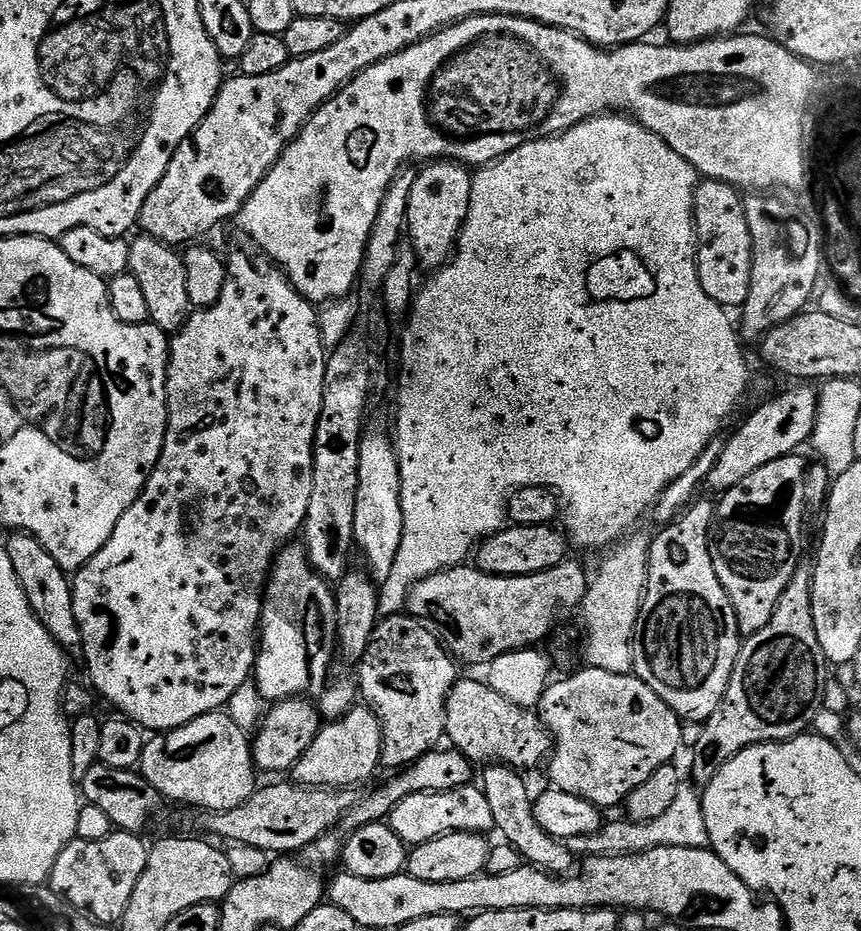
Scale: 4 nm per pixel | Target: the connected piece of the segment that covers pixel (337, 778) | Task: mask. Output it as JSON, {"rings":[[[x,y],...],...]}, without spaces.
{"rings":[[[353,706],[347,714],[325,723],[310,742],[306,754],[294,769],[295,783],[301,786],[352,788],[371,778],[380,768],[382,730],[378,718],[367,706]]]}

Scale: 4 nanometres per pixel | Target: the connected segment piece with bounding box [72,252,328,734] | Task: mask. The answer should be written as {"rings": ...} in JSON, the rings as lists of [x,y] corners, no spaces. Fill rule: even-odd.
{"rings":[[[236,252],[231,257],[227,257],[226,263],[228,266],[228,277],[226,278],[226,286],[222,286],[222,298],[218,298],[218,302],[214,302],[214,306],[202,308],[193,311],[189,316],[188,321],[181,326],[179,332],[171,337],[170,347],[168,349],[168,429],[166,430],[166,438],[164,439],[164,449],[160,455],[160,460],[152,469],[147,485],[139,498],[134,502],[134,506],[130,506],[130,510],[126,510],[126,514],[122,514],[122,518],[118,522],[118,526],[114,526],[114,534],[110,534],[110,538],[106,542],[106,546],[102,546],[102,550],[98,550],[98,554],[94,554],[94,558],[90,558],[90,562],[86,562],[79,572],[75,573],[72,580],[72,597],[74,598],[74,618],[78,622],[78,630],[82,634],[82,660],[88,663],[88,676],[92,679],[91,687],[104,700],[109,700],[114,707],[117,708],[121,717],[127,718],[133,724],[139,724],[141,729],[147,730],[152,734],[163,734],[174,730],[178,726],[186,726],[186,722],[194,722],[194,718],[202,718],[202,714],[210,714],[211,712],[219,712],[232,700],[232,695],[243,686],[244,683],[249,683],[250,677],[253,675],[256,666],[256,653],[258,651],[258,629],[261,627],[260,616],[264,612],[264,590],[268,586],[268,577],[272,575],[272,565],[276,562],[276,557],[281,548],[285,547],[293,539],[292,536],[301,531],[304,527],[304,519],[306,518],[306,506],[310,506],[310,490],[312,489],[312,449],[316,447],[316,427],[318,426],[318,418],[322,414],[322,402],[324,401],[324,383],[326,382],[326,370],[328,369],[328,356],[326,355],[326,341],[320,335],[320,318],[317,309],[314,307],[311,300],[305,298],[299,290],[292,284],[292,281],[284,275],[284,269],[279,264],[273,262],[267,255],[259,254],[255,256],[252,252]]]}

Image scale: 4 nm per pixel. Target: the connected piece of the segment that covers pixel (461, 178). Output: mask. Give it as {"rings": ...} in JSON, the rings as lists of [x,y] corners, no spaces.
{"rings":[[[437,160],[423,165],[424,168],[416,176],[412,189],[408,192],[407,235],[416,249],[416,259],[421,269],[439,270],[448,263],[455,253],[460,239],[460,232],[470,210],[472,201],[473,173],[463,164],[454,160]]]}

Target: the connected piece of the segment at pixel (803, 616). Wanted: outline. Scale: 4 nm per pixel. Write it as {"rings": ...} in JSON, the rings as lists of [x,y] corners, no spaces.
{"rings":[[[811,563],[797,564],[790,586],[778,598],[772,621],[741,643],[730,674],[730,686],[718,710],[704,721],[698,742],[691,745],[693,785],[709,784],[734,754],[751,744],[770,744],[805,735],[816,715],[821,715],[830,665],[822,654],[822,646],[818,646],[818,634],[814,630],[813,571]]]}

